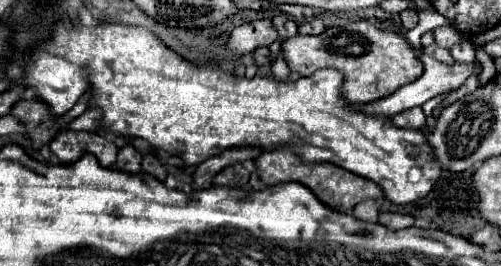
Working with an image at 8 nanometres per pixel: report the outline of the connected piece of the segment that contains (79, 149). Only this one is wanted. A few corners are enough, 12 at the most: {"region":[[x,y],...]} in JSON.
{"region":[[62,130],[50,150],[64,162],[94,154],[112,166],[118,146],[96,132]]}

